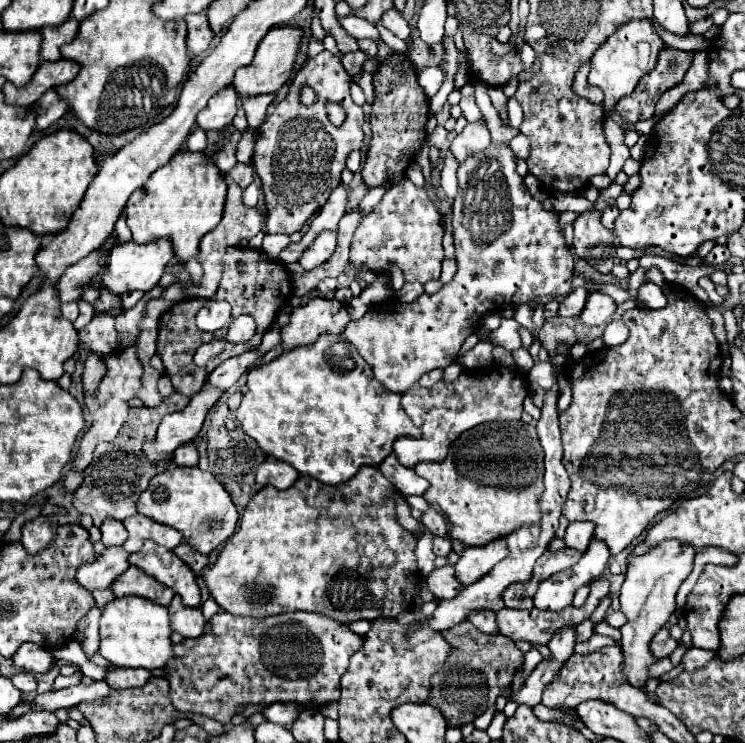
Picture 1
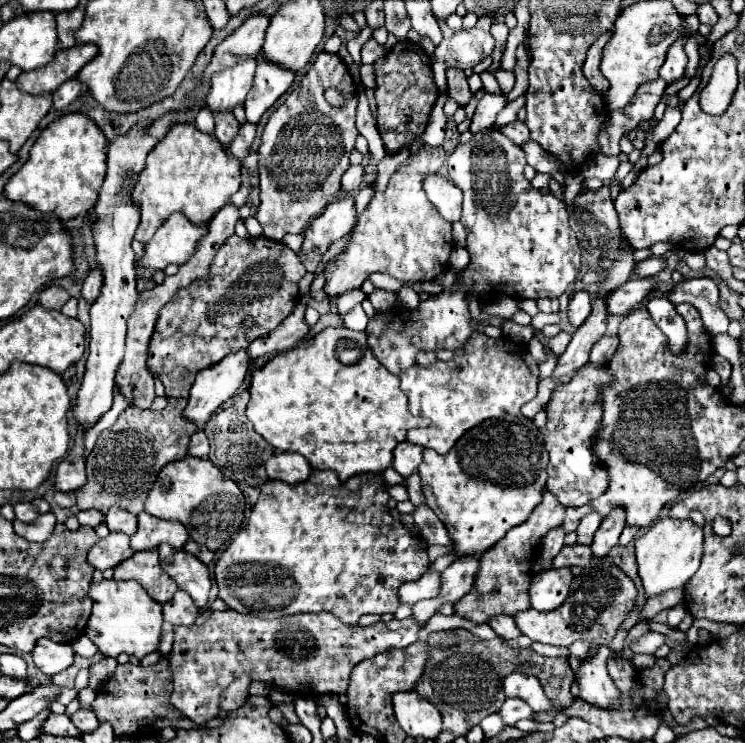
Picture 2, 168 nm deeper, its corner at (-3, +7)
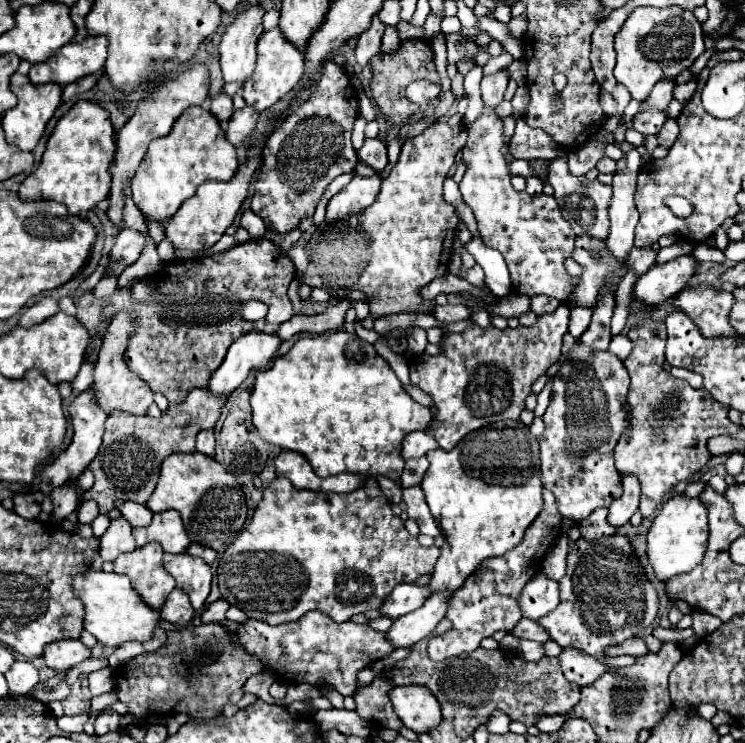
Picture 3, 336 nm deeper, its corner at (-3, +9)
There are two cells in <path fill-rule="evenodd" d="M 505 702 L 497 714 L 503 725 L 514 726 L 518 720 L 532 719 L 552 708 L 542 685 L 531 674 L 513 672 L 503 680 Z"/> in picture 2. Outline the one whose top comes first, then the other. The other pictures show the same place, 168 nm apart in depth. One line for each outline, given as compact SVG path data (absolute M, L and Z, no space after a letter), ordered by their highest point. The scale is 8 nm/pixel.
M513 672L503 680L505 699L519 699L528 704L536 715L541 715L552 708L550 700L546 699L542 685L531 674Z
M505 699L505 702L498 709L497 714L503 725L514 726L518 720L535 718L536 713L528 704L519 699Z

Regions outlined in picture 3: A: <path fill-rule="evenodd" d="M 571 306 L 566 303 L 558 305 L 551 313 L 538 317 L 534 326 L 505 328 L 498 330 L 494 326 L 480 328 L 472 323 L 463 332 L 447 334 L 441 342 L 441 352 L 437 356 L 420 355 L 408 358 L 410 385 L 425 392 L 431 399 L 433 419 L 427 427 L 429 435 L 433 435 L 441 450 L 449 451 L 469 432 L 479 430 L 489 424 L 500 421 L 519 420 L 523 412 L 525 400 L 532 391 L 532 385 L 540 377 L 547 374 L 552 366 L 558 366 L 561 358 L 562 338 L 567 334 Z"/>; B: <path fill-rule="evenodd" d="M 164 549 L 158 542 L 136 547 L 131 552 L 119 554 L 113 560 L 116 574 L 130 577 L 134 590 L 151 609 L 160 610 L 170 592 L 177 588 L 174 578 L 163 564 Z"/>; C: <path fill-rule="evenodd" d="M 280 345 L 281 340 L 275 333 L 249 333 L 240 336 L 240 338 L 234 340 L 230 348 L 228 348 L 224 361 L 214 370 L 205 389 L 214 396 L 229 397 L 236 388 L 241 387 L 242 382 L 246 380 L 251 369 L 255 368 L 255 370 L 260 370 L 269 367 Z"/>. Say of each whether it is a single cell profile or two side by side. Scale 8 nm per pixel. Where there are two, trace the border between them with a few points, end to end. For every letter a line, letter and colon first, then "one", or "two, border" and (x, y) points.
A: one
B: one
C: one

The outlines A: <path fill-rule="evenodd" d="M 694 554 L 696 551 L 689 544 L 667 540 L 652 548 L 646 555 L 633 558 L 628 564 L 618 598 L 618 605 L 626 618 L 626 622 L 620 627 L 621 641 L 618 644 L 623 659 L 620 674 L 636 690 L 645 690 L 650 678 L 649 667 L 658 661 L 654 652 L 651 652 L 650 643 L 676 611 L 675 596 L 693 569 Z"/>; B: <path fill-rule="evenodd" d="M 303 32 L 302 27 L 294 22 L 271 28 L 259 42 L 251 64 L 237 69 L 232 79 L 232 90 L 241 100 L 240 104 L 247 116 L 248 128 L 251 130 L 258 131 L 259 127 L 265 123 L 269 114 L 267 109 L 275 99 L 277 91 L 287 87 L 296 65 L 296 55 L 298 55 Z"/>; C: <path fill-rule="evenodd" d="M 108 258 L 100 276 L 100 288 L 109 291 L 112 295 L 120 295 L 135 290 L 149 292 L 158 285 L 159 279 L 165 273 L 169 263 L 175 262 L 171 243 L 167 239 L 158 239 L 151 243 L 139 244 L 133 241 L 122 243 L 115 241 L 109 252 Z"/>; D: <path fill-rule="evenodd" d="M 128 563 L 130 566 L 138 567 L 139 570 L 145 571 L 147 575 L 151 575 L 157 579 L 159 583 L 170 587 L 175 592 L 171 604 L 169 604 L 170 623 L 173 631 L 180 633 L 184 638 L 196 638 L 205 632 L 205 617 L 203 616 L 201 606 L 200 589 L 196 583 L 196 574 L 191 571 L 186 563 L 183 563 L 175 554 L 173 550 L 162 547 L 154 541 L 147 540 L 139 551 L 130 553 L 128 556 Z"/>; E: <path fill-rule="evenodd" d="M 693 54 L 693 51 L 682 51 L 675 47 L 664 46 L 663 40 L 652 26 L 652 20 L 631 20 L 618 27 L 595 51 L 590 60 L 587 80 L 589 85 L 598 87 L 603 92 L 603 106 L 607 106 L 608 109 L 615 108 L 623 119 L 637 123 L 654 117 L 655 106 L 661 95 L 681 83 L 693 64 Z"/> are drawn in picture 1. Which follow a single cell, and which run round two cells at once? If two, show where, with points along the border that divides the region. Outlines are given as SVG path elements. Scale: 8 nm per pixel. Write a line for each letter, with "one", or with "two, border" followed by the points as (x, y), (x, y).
A: one
B: two, border (275, 94), (259, 94), (256, 97), (246, 97), (241, 101)
C: one
D: two, border (176, 594), (185, 605), (199, 607)
E: two, border (663, 45), (658, 50), (654, 66), (636, 84), (631, 92), (625, 94), (614, 107)

